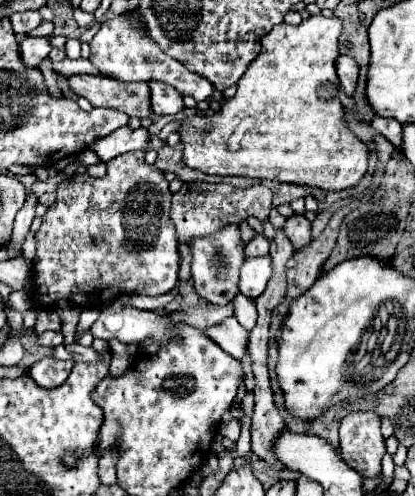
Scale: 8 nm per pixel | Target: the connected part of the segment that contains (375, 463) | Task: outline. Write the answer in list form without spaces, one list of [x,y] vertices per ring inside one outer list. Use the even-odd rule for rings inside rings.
[[[348,412],[340,422],[342,458],[362,476],[380,474],[380,460],[386,452],[376,412]]]

